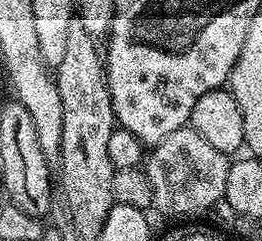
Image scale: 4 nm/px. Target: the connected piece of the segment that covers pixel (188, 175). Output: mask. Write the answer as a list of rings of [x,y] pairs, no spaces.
[[[186,126],[174,130],[172,134],[167,134],[167,138],[163,138],[163,142],[152,145],[143,164],[147,178],[151,182],[153,208],[161,211],[165,216],[185,216],[188,212],[208,213],[213,205],[224,197],[230,163],[230,157],[226,153],[215,150],[215,146],[211,146],[205,139],[199,138],[199,134],[195,134],[193,128]]]

